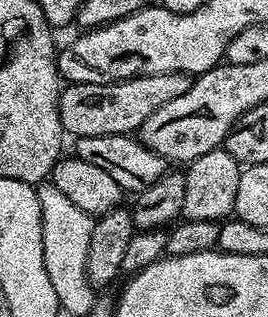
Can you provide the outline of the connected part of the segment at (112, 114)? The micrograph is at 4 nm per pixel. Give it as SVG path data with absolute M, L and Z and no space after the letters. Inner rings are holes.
M164 72L149 74L139 78L126 78L123 82L105 80L75 81L61 91L58 96L58 111L63 131L67 135L74 134L75 139L84 136L112 136L137 131L156 112L156 108L164 108L171 100L177 100L188 92L192 81L189 74Z

